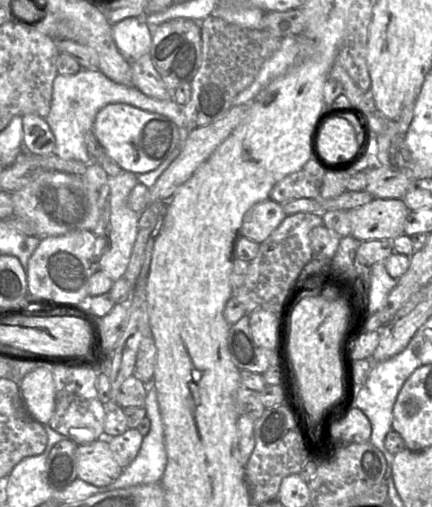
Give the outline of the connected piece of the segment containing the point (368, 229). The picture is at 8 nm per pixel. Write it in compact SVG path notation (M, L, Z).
M373 199L347 212L351 222L351 236L364 242L393 240L402 235L411 211L402 199Z

